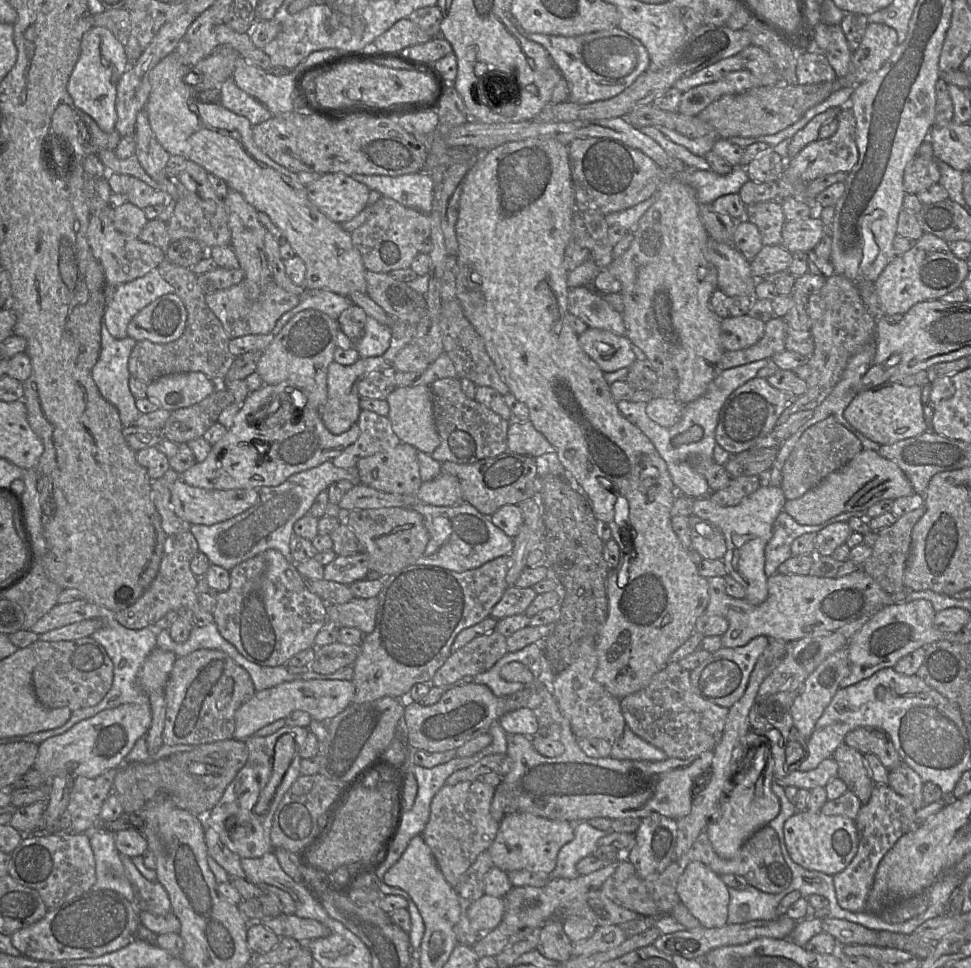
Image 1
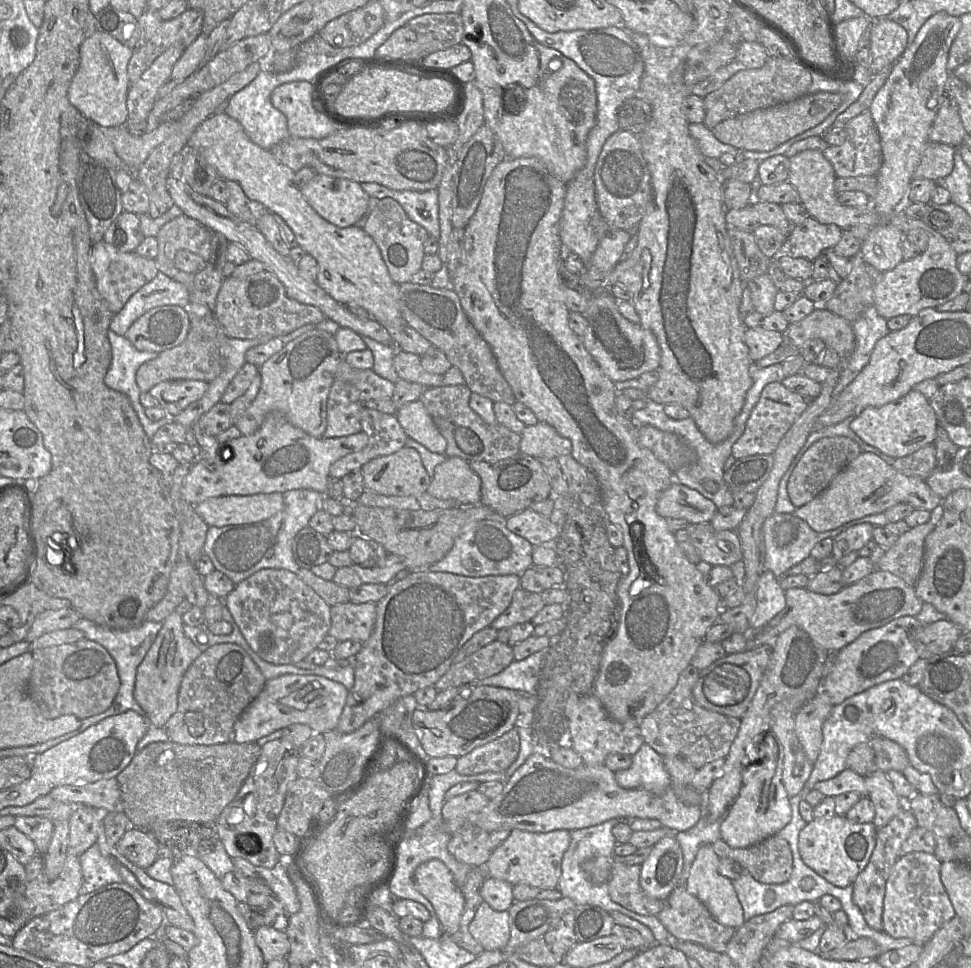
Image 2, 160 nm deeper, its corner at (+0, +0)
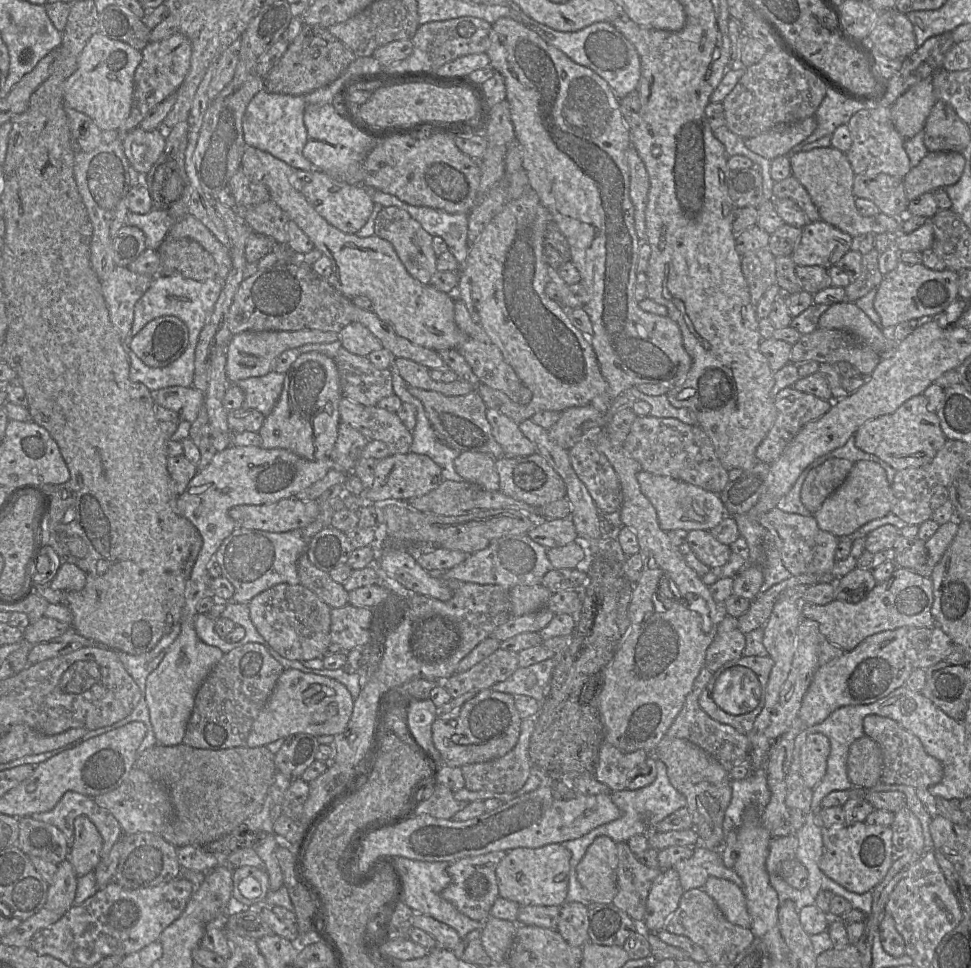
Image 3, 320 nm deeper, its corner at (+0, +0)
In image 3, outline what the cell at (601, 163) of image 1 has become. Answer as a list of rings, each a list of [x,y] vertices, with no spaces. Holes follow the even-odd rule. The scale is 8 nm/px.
[[[631,146],[626,153],[630,175],[630,199],[634,207],[634,224],[638,238],[646,242],[645,213],[649,193],[649,176],[637,151]]]

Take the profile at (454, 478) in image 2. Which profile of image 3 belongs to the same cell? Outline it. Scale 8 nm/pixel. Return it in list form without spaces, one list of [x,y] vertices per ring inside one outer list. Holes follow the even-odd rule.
[[[462,452],[454,461],[456,472],[464,481],[483,487],[488,491],[499,490],[496,459],[486,453]]]

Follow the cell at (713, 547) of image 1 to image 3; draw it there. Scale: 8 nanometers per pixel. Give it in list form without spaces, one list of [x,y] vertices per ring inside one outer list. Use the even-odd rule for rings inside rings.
[[[689,531],[686,536],[686,542],[698,560],[712,570],[720,569],[730,559],[730,546],[716,540],[709,531]]]

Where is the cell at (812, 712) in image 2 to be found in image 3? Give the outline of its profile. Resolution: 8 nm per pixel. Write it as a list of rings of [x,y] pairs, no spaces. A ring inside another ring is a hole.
[[[821,733],[809,734],[801,746],[801,776],[810,789],[816,787],[825,776],[829,752],[829,739]]]

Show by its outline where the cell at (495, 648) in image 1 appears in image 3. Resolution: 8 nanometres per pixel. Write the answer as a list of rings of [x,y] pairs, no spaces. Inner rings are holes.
[[[499,648],[469,670],[450,676],[442,684],[452,698],[457,698],[467,692],[490,689],[494,684],[505,681],[518,668],[518,654]]]

